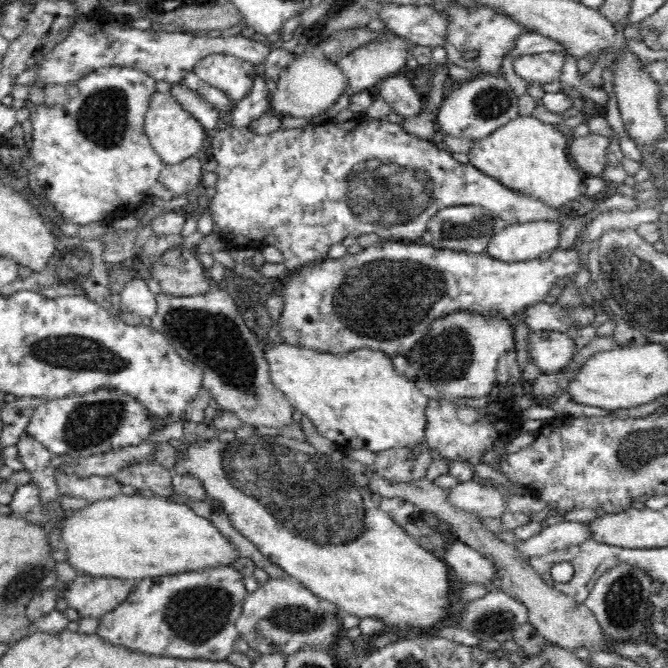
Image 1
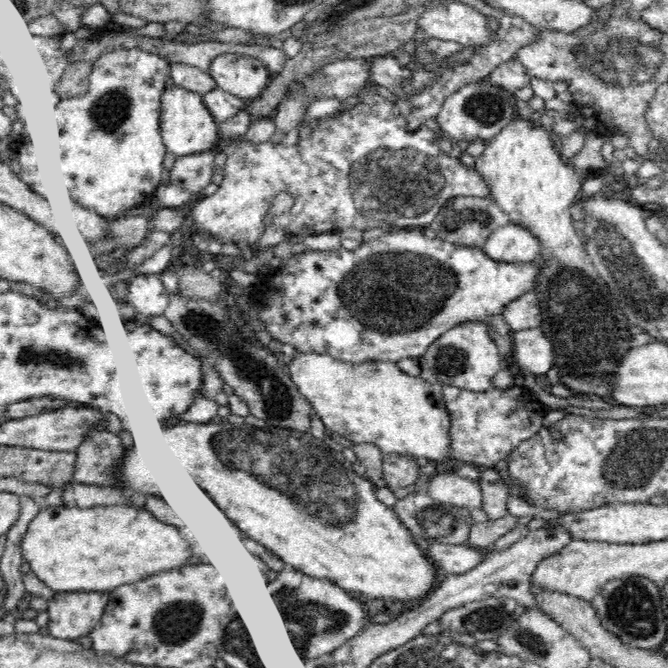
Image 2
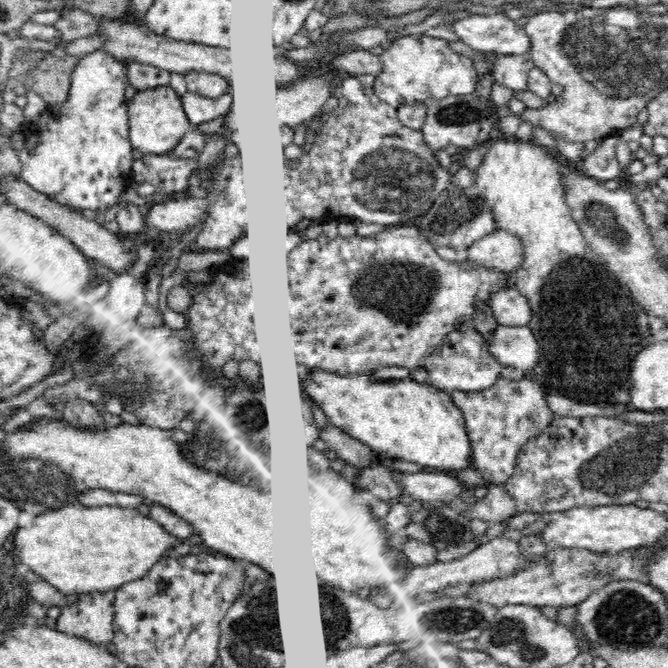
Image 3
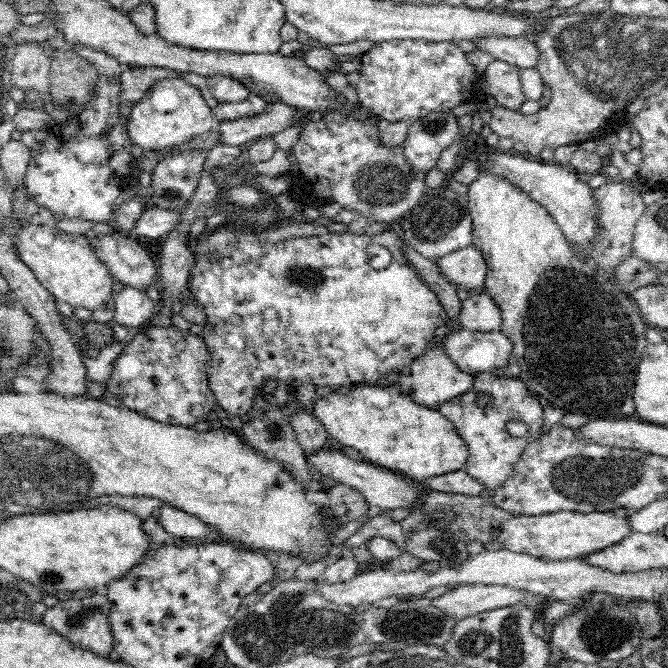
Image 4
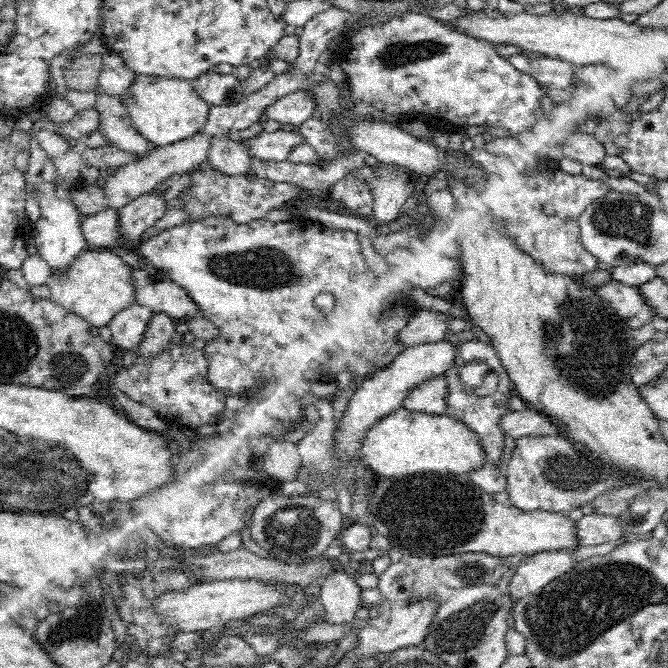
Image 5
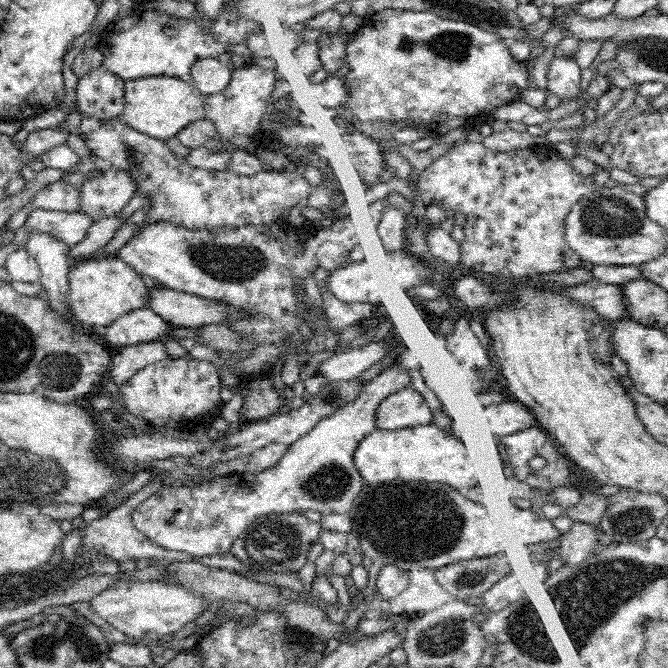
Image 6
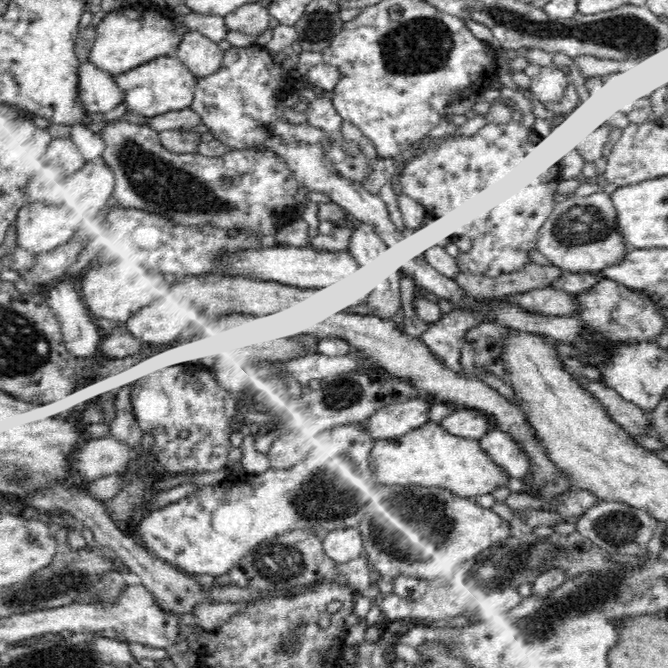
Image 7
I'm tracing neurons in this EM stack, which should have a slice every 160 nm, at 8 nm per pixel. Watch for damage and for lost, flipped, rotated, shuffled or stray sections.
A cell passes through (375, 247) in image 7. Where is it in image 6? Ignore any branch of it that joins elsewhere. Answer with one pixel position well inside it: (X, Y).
(391, 234)

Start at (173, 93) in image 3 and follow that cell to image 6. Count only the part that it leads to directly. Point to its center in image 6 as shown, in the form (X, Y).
(161, 107)

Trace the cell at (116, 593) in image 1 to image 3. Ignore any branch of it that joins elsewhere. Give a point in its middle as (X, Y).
(91, 619)

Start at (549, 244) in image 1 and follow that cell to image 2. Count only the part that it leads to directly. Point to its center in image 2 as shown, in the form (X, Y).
(511, 244)

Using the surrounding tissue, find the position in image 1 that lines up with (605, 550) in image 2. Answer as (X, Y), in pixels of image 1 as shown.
(594, 555)

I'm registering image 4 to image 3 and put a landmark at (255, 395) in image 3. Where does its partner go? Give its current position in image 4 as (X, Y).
(273, 398)

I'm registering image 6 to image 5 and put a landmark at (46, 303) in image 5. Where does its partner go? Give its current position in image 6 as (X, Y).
(40, 304)

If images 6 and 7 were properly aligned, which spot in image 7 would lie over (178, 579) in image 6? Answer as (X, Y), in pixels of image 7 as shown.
(193, 595)

